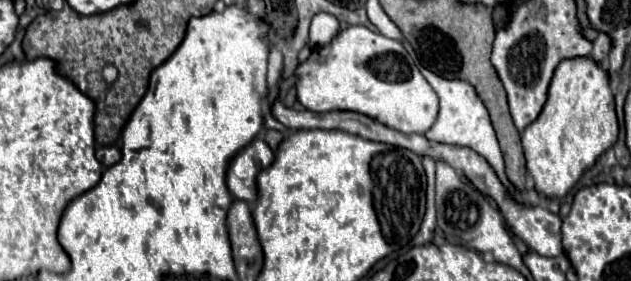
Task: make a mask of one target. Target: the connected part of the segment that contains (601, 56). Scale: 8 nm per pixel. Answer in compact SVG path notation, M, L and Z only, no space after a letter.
M599 33L599 37L595 39L595 43L593 43L593 53L591 53L591 57L595 59L595 61L607 61L607 55L609 55L609 51L611 51L611 45L613 45L613 41L611 41L611 37L607 35L607 33Z

